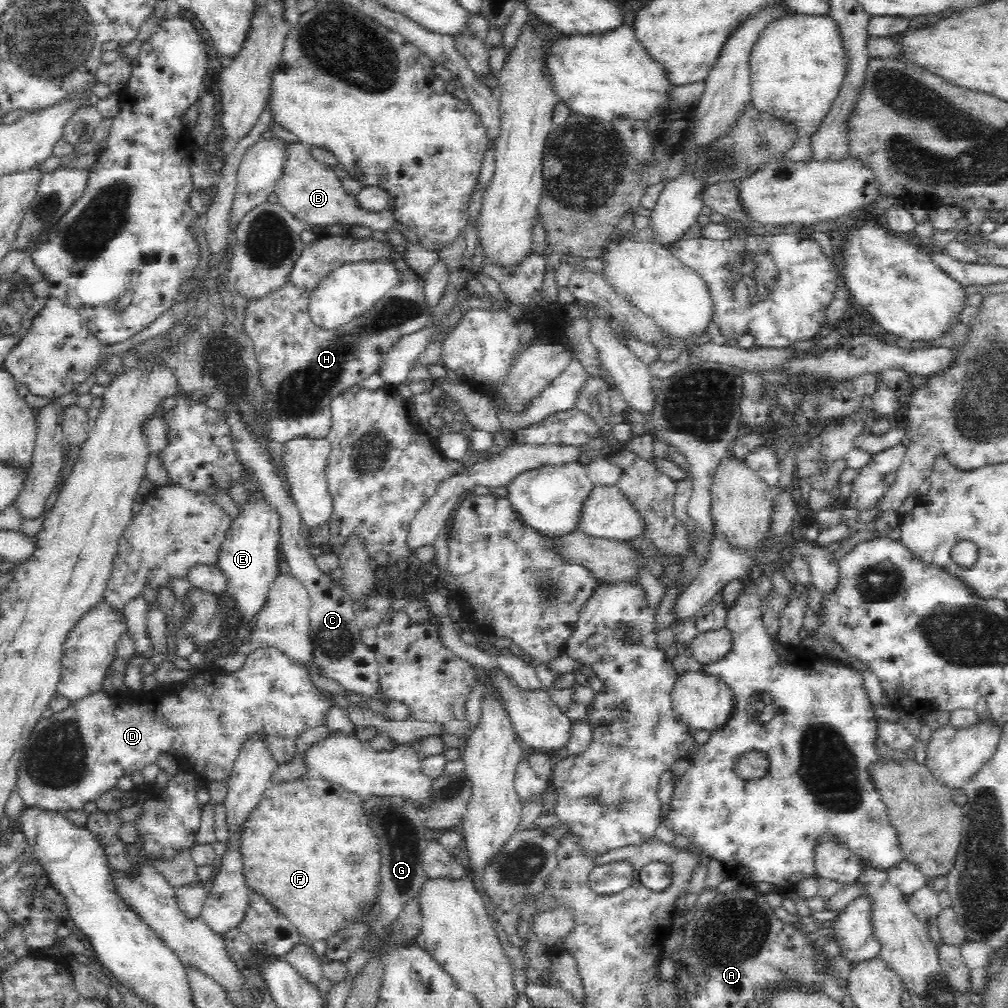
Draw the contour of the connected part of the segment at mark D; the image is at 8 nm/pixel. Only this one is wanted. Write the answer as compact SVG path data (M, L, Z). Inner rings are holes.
M274 647L259 648L247 655L236 672L211 668L204 674L192 675L172 692L160 685L160 690L126 691L119 694L98 691L83 699L70 702L66 709L48 718L40 718L32 728L30 738L20 756L16 790L26 808L45 811L83 810L86 802L95 800L116 787L119 778L154 764L160 754L170 754L181 762L181 769L196 774L207 783L228 784L231 772L243 744L252 733L260 735L277 765L287 763L296 754L296 741L306 729L324 725L330 700L320 695L312 684L308 671Z

